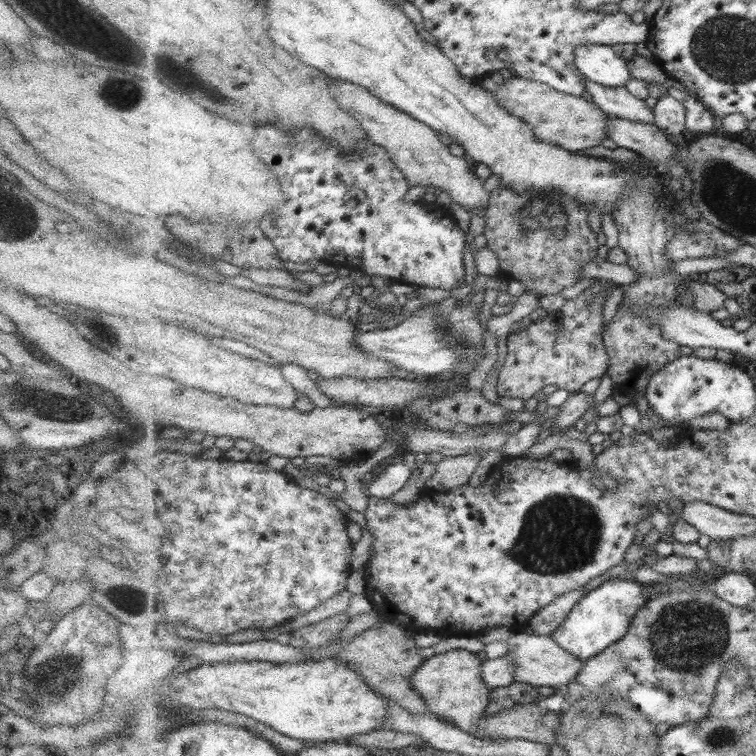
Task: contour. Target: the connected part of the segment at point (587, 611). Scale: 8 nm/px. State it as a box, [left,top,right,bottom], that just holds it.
[553,576,657,663]

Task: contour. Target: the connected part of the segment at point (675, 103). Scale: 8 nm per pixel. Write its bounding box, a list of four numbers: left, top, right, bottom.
[654,96,686,136]

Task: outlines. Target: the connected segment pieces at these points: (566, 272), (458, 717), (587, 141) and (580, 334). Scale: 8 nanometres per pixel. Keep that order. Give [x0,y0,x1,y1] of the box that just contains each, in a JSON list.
[[483,186,602,296],[411,649,491,735],[494,76,609,152],[497,279,610,400]]

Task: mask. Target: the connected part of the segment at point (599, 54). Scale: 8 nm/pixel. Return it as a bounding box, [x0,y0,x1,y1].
[575,45,632,87]

